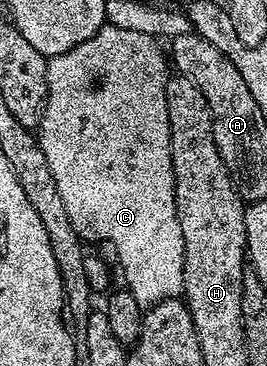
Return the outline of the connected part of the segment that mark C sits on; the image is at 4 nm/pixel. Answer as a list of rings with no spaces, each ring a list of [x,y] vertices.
[[[94,42],[94,44],[78,44],[74,48],[70,48],[70,52],[62,52],[48,59],[48,98],[44,101],[44,112],[40,115],[40,125],[38,127],[38,137],[40,139],[40,147],[42,152],[46,152],[46,164],[50,164],[50,176],[54,176],[54,184],[58,184],[58,193],[62,195],[62,204],[66,204],[66,216],[70,216],[70,224],[74,224],[77,234],[81,239],[97,238],[100,242],[113,242],[116,245],[116,258],[120,261],[120,266],[124,269],[123,285],[134,296],[134,300],[138,300],[141,307],[147,308],[153,306],[156,302],[161,302],[167,298],[180,298],[184,293],[184,241],[182,240],[182,228],[178,224],[178,216],[176,215],[176,181],[174,180],[174,164],[172,163],[172,133],[170,132],[170,116],[168,115],[168,105],[166,104],[166,84],[169,80],[169,73],[144,74],[140,76],[140,70],[106,70],[106,68],[116,68],[112,64],[118,64],[118,60],[112,60],[110,56],[110,42]]]

